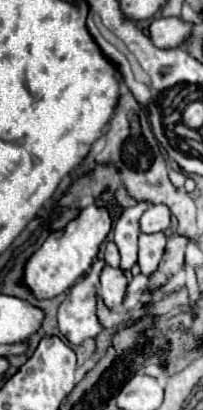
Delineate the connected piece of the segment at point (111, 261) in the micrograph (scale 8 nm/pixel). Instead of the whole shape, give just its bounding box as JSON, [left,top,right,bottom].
[104,241,120,267]

